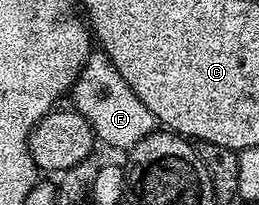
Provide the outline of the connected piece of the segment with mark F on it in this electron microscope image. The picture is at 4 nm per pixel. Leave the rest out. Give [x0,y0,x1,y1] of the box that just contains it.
[71,52,156,150]

